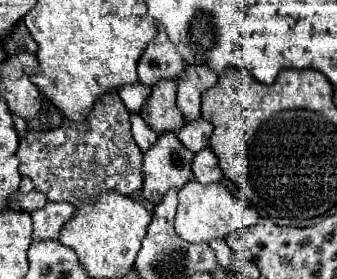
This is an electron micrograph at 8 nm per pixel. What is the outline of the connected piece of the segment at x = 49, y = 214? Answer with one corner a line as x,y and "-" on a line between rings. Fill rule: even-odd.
48,202
44,208
32,212
34,222
34,240
58,240
64,224
76,214
76,206
68,202

